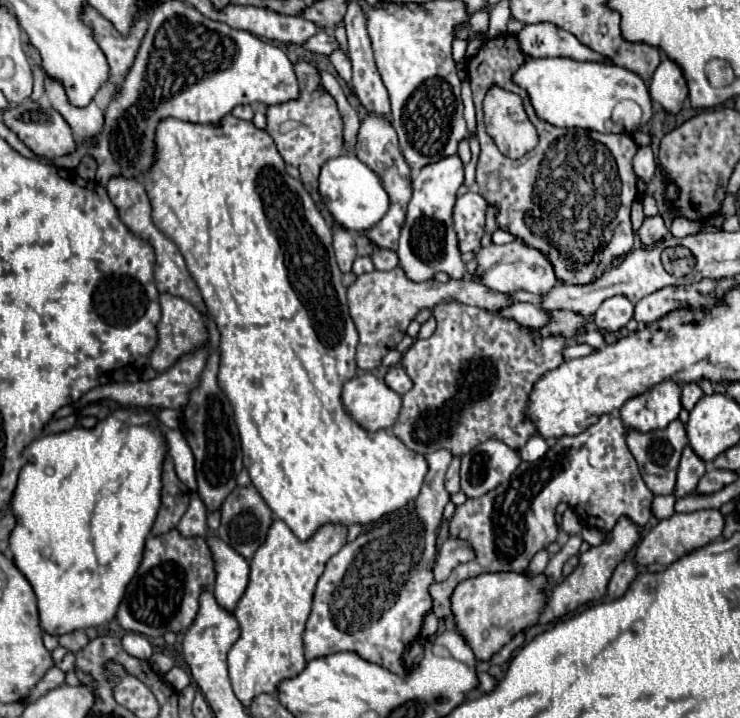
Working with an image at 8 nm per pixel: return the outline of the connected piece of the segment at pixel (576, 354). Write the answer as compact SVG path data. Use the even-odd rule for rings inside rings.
M580 344L580 346L570 346L568 350L564 350L564 358L566 360L572 360L572 358L582 358L582 356L588 356L588 354L592 354L592 352L596 352L592 346L588 346L588 344Z

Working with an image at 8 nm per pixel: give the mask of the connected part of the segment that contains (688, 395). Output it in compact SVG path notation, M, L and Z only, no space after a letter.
M686 384L686 386L682 386L682 406L684 406L688 412L696 406L696 402L698 402L702 396L704 396L704 392L702 392L702 388L700 388L698 384Z

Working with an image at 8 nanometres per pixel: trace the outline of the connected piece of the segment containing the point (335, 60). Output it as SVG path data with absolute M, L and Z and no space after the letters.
M336 48L336 50L330 54L330 62L332 62L332 66L336 68L336 72L350 84L350 82L352 82L352 62L350 62L348 54L346 54L342 48Z

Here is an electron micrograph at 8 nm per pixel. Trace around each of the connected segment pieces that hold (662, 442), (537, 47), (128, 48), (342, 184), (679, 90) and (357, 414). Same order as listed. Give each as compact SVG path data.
M680 420L672 422L672 426L668 426L668 430L660 430L660 434L636 434L634 430L628 430L628 448L630 448L632 456L636 458L638 466L642 466L642 478L654 494L668 496L674 492L678 460L680 460L680 454L682 454L682 448L686 446L686 442L688 442L686 430Z
M524 24L524 28L516 34L520 50L532 58L546 56L568 56L574 60L590 60L590 62L606 62L594 50L588 50L584 44L576 40L574 34L558 28L556 24Z
M88 6L88 10L84 10L84 22L88 22L92 26L92 30L96 34L96 42L108 58L110 82L120 84L122 78L126 76L128 68L132 66L140 40L146 32L146 26L148 26L146 16L142 16L136 22L136 26L132 26L132 34L128 38L122 38L118 34L118 30L112 26L112 22L108 22L100 14L96 14L96 10L90 10L90 6Z
M342 154L328 160L320 172L320 194L332 216L350 232L368 232L390 210L390 196L376 172L372 172L354 154Z
M664 58L654 72L650 82L650 98L668 114L678 114L682 110L682 104L688 98L688 88L682 70L672 60Z
M362 374L344 384L342 404L364 430L376 432L394 426L402 398L374 374Z

